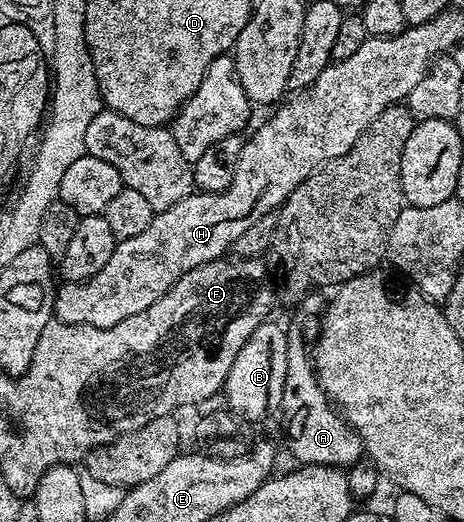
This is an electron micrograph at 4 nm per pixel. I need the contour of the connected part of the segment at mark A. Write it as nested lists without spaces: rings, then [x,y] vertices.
[[[300,326],[286,329],[288,371],[284,375],[284,391],[280,413],[286,416],[286,433],[290,436],[290,453],[302,465],[332,465],[349,467],[363,460],[362,440],[356,430],[338,412],[314,372],[314,363],[306,333]]]

